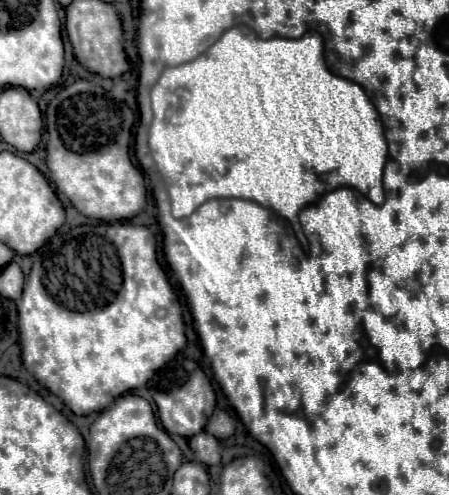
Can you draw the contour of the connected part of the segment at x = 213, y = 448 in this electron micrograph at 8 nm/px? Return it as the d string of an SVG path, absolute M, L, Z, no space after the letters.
M201 431L199 435L189 439L189 447L195 453L195 459L205 465L217 465L221 461L219 453L219 439L215 439L211 433Z

